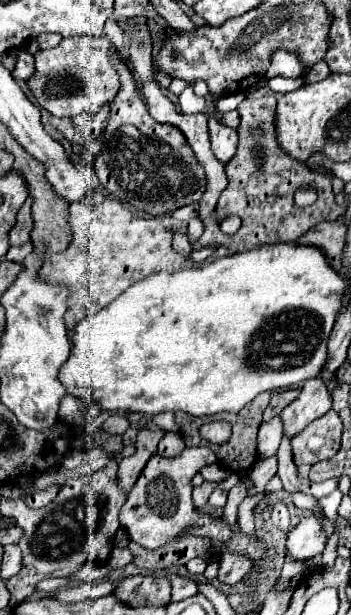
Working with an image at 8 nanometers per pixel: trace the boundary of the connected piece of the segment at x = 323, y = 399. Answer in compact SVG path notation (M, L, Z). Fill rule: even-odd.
M320 378L306 380L300 396L292 404L288 404L280 414L280 420L284 424L284 436L294 438L300 430L304 430L304 426L324 416L330 408L332 398L326 384Z

